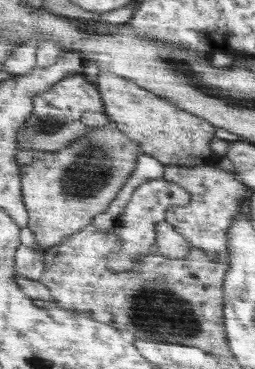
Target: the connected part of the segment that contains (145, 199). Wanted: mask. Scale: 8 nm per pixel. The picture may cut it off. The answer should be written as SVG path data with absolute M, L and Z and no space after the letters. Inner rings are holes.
M163 177L148 180L137 186L129 202L119 218L115 219L114 231L120 238L120 250L108 257L108 268L113 274L123 274L125 271L134 271L140 258L155 252L156 224L164 220L166 210L171 207L182 207L190 201L191 195L178 184L169 182Z

